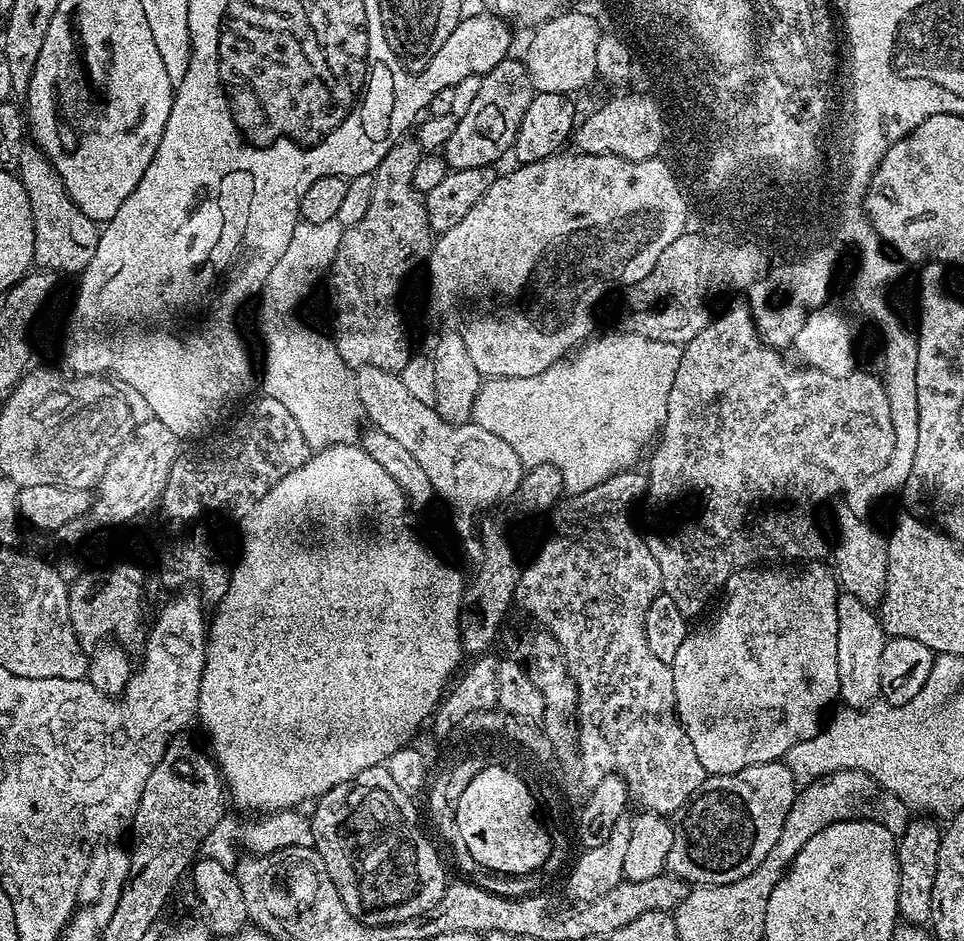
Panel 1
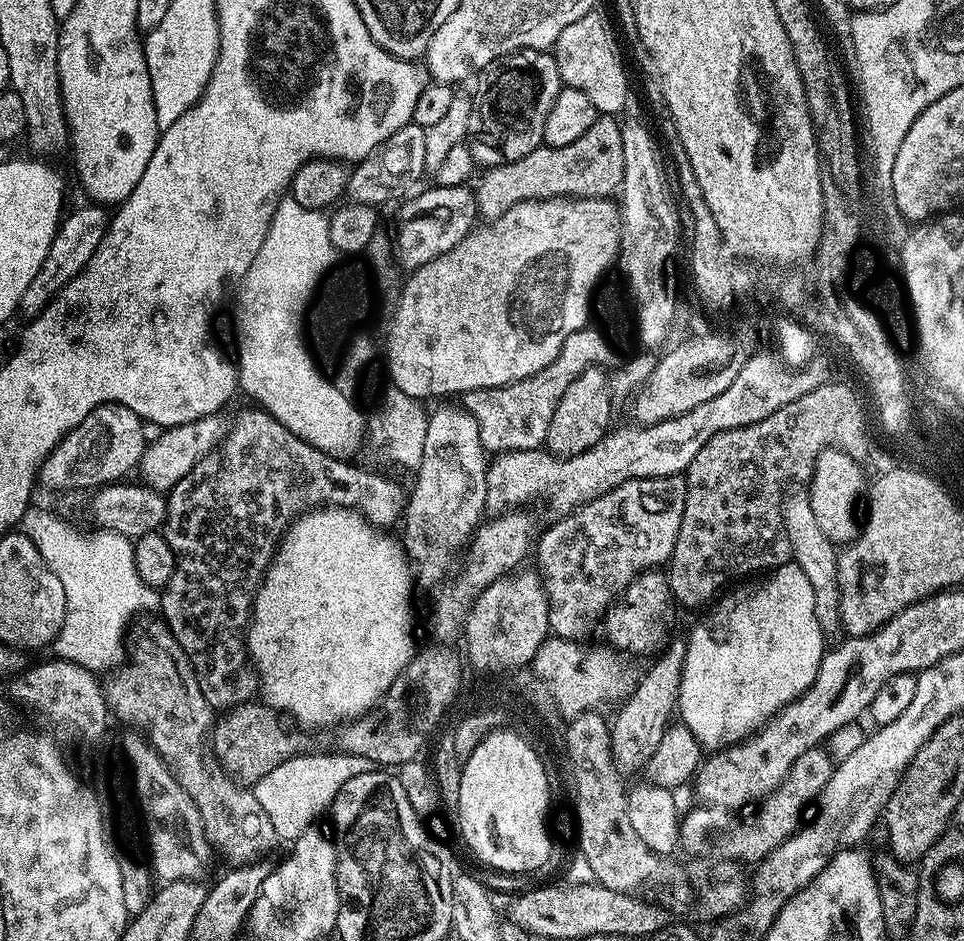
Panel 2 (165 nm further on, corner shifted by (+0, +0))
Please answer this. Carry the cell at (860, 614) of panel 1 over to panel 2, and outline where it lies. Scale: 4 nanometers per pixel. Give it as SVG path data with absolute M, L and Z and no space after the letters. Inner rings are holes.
M803 491L785 495L782 501L782 527L792 547L792 560L810 578L810 586L814 586L814 614L820 623L825 637L839 637L842 632L840 622L840 583L838 582L837 545L818 526L814 518L814 510L810 506L807 495Z

